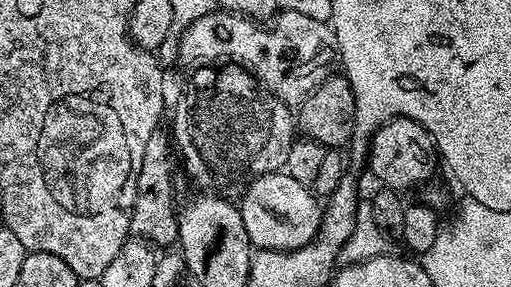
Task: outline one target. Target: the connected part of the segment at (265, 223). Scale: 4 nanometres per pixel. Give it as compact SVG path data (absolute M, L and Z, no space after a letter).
M286 172L261 174L252 177L249 182L238 208L252 247L260 250L296 250L310 245L319 231L320 199Z

